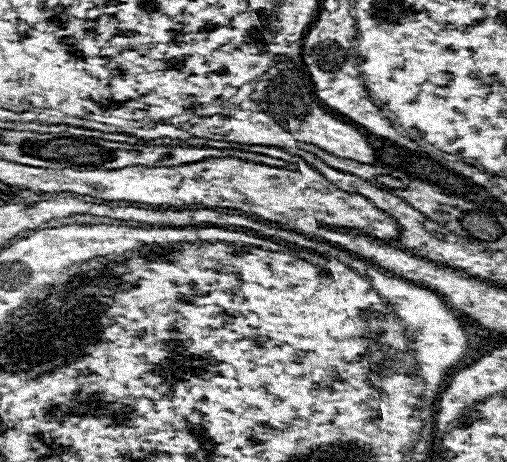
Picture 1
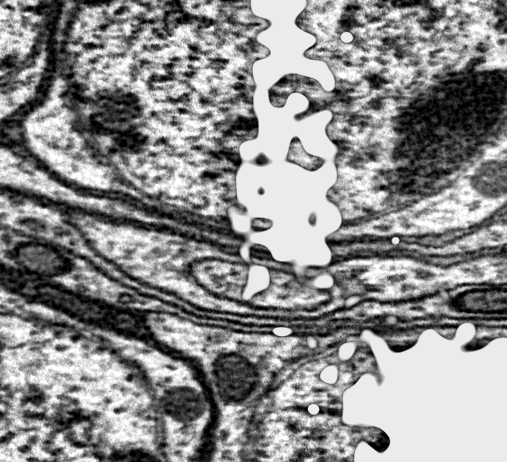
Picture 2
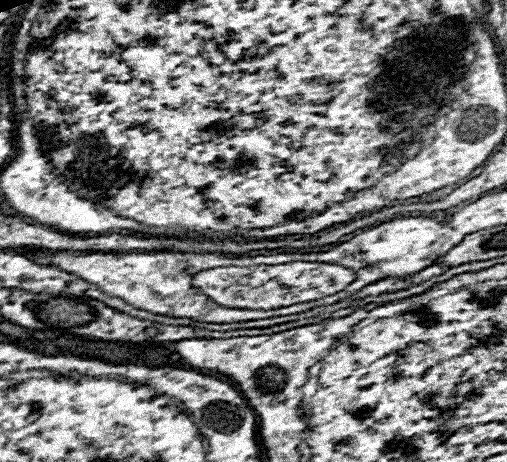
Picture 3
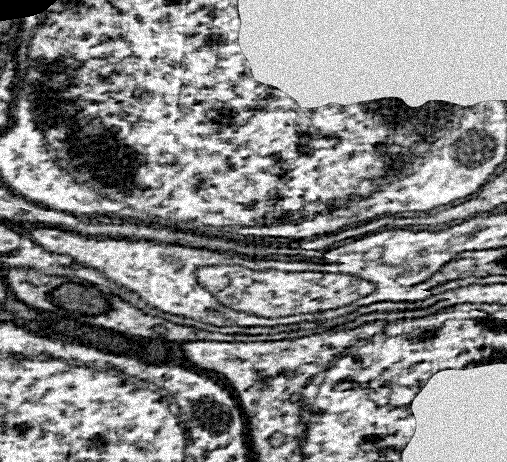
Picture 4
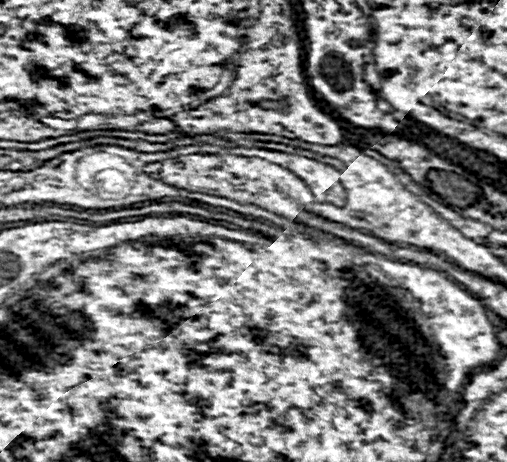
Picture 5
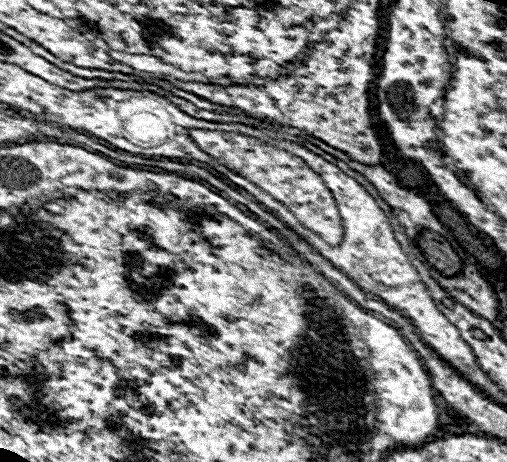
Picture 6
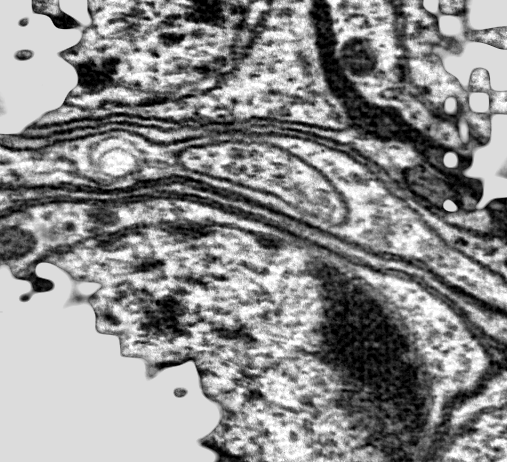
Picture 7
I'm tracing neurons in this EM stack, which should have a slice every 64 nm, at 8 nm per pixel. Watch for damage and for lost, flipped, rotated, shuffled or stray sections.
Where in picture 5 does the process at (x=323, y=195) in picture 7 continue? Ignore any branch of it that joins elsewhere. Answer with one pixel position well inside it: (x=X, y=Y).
(x=251, y=180)

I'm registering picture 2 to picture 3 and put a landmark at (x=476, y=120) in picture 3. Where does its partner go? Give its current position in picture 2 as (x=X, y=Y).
(x=496, y=178)

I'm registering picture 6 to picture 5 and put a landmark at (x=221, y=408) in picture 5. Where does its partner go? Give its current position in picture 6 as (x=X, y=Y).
(x=151, y=393)

